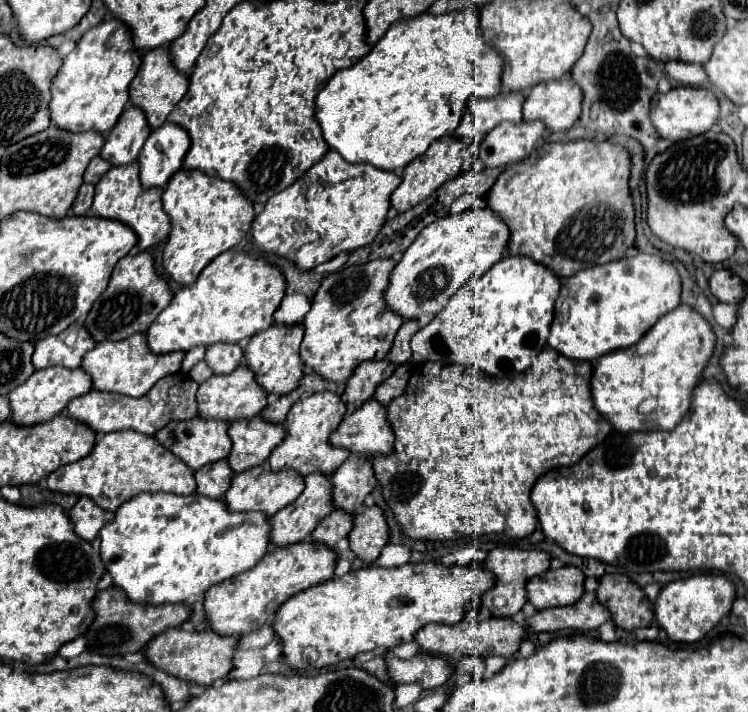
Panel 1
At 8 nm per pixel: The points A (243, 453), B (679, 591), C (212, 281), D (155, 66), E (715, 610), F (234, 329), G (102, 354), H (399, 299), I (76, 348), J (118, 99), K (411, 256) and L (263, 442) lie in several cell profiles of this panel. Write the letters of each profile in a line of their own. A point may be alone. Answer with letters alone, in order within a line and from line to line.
A L
B E
C F
D
G
H K
I
J

